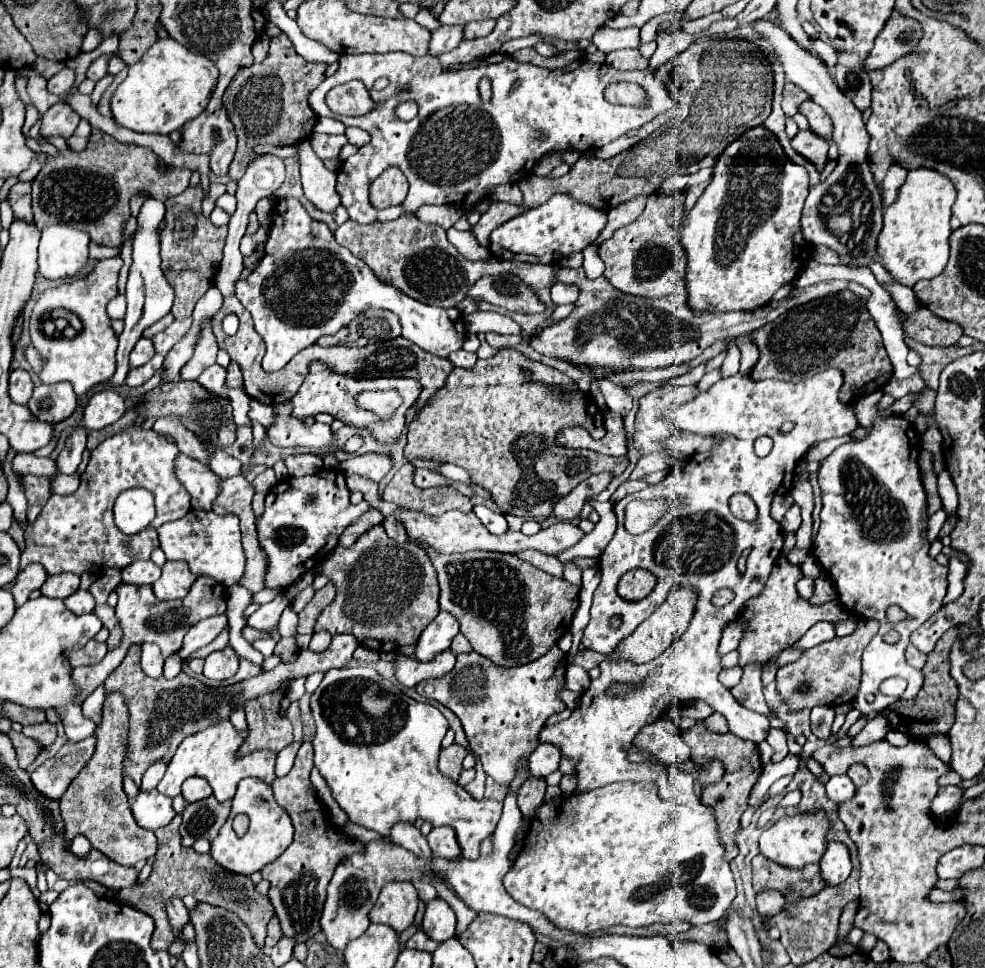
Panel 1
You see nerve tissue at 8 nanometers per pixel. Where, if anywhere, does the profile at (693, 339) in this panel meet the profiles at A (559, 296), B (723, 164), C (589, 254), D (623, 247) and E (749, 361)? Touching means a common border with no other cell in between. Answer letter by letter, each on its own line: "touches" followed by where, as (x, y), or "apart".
A: touches (572, 283)
B: touches (720, 311)
C: touches (594, 278)
D: touches (637, 295)
E: touches (741, 335)

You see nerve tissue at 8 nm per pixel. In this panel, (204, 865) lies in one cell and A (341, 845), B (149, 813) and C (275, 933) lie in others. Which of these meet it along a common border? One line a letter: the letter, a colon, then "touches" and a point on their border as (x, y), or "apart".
A: touches (272, 905)
B: touches (166, 824)
C: touches (265, 931)

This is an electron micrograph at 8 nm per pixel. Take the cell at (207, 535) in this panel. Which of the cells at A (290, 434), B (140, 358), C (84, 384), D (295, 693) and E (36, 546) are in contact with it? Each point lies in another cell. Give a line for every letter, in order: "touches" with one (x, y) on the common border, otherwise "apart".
A: apart
B: apart
C: apart
D: apart
E: touches (169, 521)

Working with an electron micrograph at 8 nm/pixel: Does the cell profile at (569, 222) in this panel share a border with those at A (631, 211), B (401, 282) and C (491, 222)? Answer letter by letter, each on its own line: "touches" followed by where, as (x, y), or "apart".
A: touches (604, 226)
B: touches (523, 261)
C: touches (503, 223)

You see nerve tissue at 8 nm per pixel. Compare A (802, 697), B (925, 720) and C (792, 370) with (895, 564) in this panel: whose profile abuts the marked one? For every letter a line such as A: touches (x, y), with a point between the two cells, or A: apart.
A: touches (864, 650)
B: touches (910, 698)
C: touches (866, 394)

